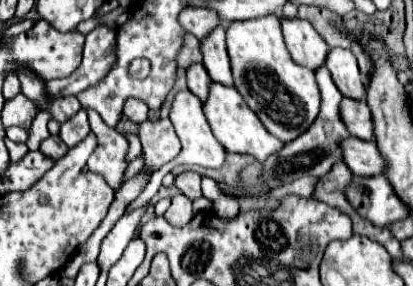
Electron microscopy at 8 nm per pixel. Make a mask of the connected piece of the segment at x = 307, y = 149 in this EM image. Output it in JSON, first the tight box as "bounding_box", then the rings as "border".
{"bounding_box":[261,67,349,191],"border":[[[317,67],[315,79],[317,79],[317,85],[321,91],[321,111],[319,111],[317,119],[311,123],[311,127],[305,131],[305,135],[299,135],[297,139],[293,139],[293,143],[283,143],[283,147],[281,147],[281,151],[277,151],[277,155],[269,155],[269,159],[265,159],[265,163],[261,163],[261,191],[263,189],[271,191],[275,187],[287,185],[305,175],[323,177],[335,161],[343,159],[339,141],[349,137],[349,131],[345,129],[345,125],[339,117],[339,103],[341,103],[343,95],[335,87],[327,67]]]}

